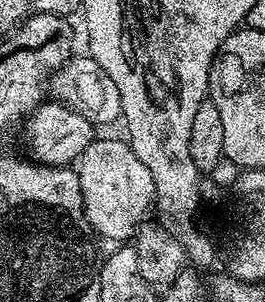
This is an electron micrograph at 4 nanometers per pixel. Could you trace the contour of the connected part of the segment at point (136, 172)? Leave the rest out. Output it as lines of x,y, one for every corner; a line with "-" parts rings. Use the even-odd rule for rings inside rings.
102,137
92,139
90,145
83,150
77,160
77,170
83,194
83,212
89,221
92,232
96,236
104,235
107,239
127,241
134,236
139,224
144,222
146,215
143,214
147,210
149,212
152,210
155,202
155,186
149,169
145,169
145,165
141,165
137,153
133,153
130,142
120,139
102,139

